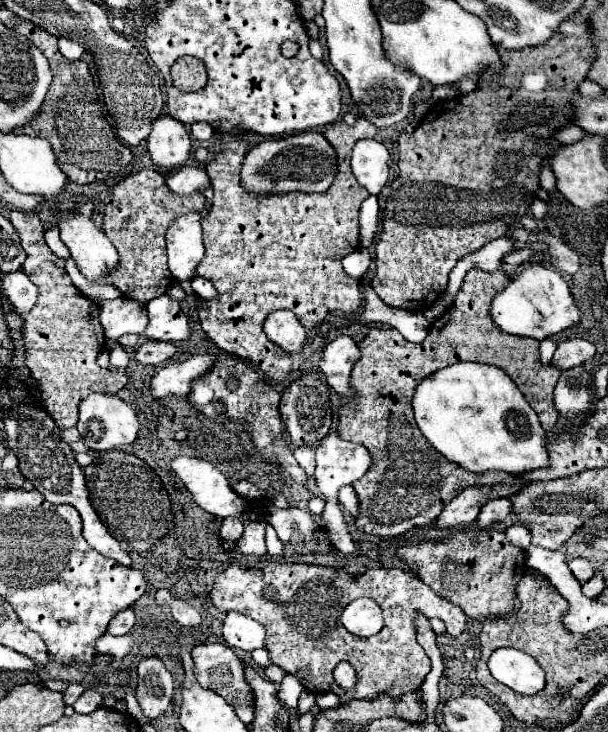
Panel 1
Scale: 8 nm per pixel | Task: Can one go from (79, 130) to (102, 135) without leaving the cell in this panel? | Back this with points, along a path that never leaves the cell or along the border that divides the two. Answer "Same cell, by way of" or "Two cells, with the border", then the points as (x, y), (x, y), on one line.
Same cell, by way of (91, 132)

